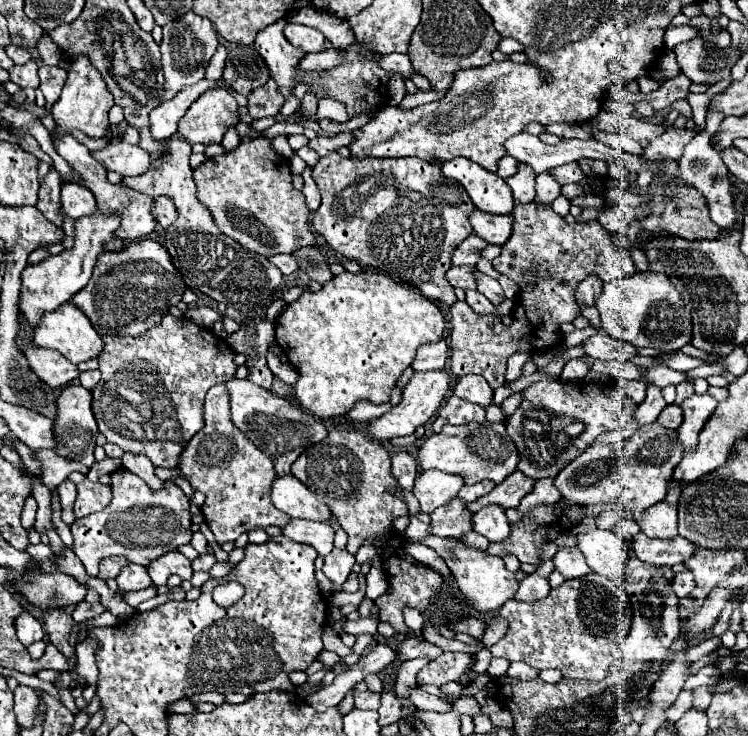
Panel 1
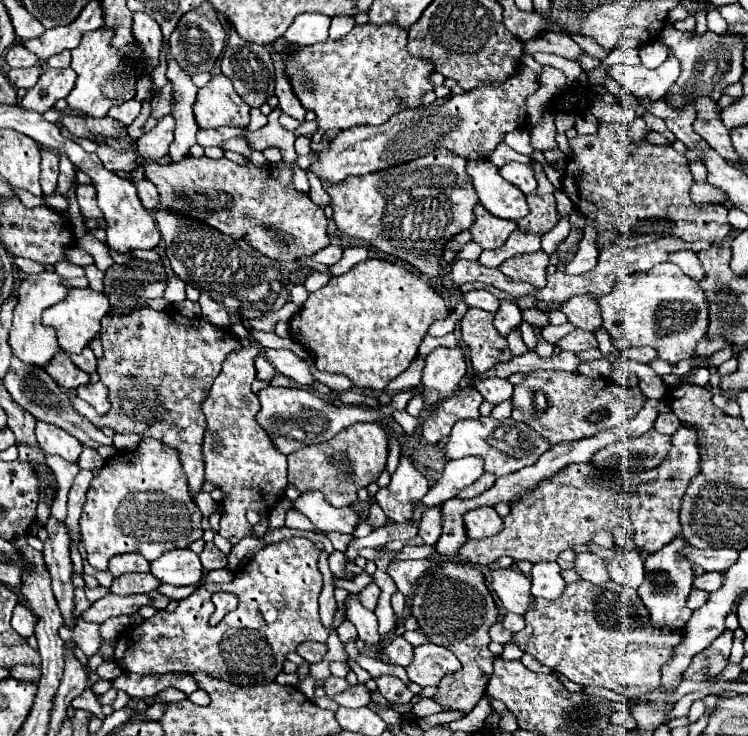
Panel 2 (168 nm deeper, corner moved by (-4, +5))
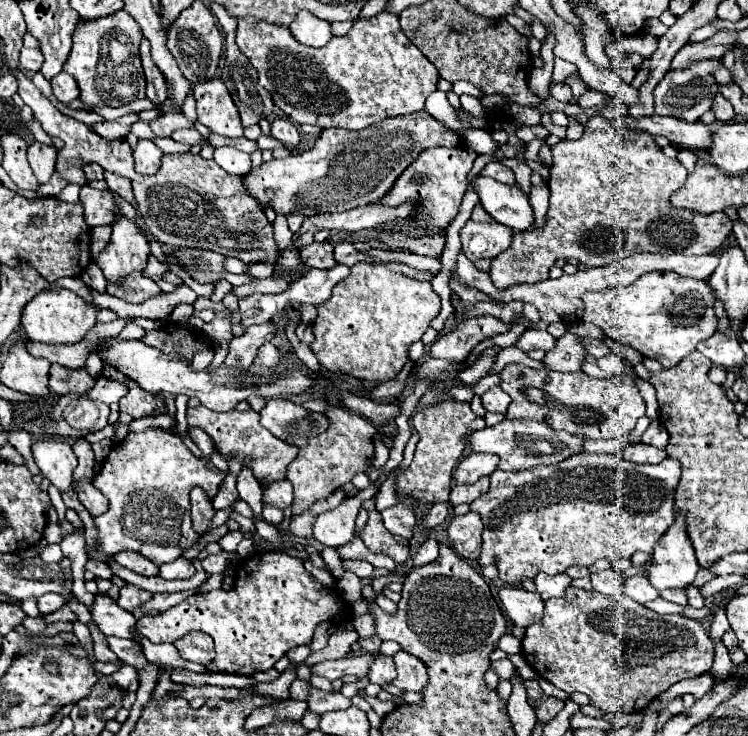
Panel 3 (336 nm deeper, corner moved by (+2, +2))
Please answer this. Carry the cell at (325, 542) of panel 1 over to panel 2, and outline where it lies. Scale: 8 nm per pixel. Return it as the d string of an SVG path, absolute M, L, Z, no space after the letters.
M329 533L327 537L331 539L331 543L333 543L333 547L335 547L337 551L347 551L347 543L351 543L351 537L353 537L353 535L343 535L343 533Z

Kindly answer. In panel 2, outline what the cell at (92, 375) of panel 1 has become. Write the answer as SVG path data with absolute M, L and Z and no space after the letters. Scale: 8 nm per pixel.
M88 346L80 354L69 354L69 356L79 369L83 369L87 373L93 373L97 369L97 358Z

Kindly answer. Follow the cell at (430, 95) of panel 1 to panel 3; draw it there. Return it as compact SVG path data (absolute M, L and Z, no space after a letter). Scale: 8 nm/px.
M462 94L459 98L465 111L473 114L476 118L486 118L487 109L482 106L478 99L466 94Z

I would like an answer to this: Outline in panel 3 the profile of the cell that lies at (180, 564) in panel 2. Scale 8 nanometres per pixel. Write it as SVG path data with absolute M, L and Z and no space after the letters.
M177 558L169 564L159 566L159 576L165 580L175 580L175 578L191 578L195 574L195 566L187 558Z

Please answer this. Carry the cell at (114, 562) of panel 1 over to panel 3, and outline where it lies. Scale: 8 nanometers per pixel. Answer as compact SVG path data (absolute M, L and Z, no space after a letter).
M119 552L113 556L115 562L123 568L129 568L137 574L143 574L143 576L157 576L157 566L153 562L149 562L147 558L143 558L141 554L135 554L135 552Z

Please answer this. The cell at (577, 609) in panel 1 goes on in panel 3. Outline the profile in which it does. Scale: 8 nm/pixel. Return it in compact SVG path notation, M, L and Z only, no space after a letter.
M569 586L563 598L551 598L545 602L543 618L531 624L525 632L521 654L541 678L553 682L567 694L583 692L589 696L591 704L605 712L641 712L675 682L709 672L715 652L707 630L697 620L661 616L627 594L603 596L593 590Z

